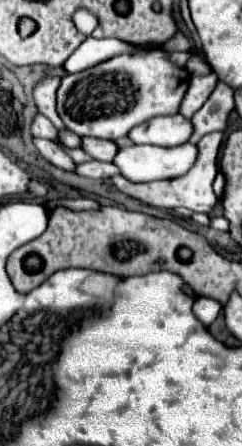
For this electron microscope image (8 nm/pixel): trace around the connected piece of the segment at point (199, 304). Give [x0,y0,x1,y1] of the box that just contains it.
[193,297,223,327]

